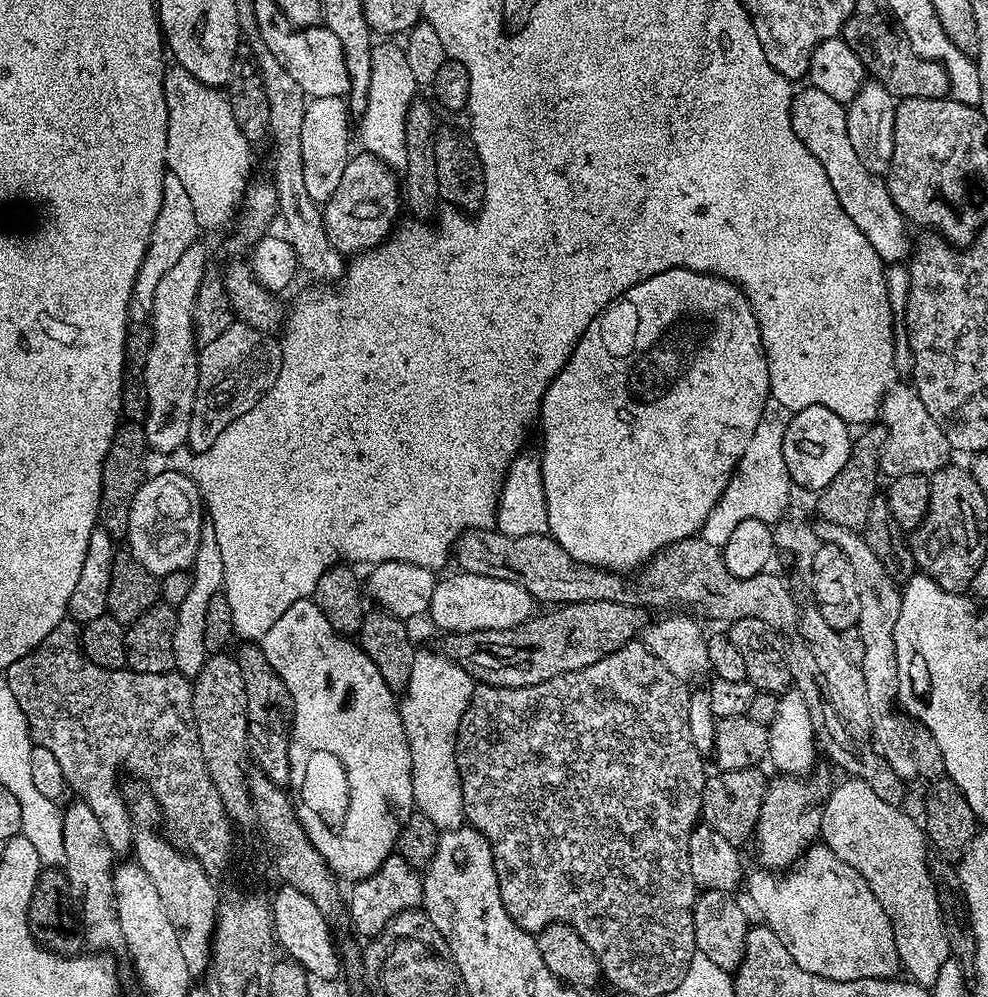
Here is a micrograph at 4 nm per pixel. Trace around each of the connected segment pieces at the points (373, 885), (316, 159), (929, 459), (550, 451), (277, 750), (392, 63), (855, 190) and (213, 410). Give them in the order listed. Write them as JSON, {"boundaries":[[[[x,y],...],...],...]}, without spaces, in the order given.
{"boundaries":[[[[393,854],[364,880],[351,885],[352,893],[346,896],[348,918],[351,927],[356,927],[357,937],[371,938],[384,931],[395,916],[419,909],[424,902],[424,882],[421,873],[408,865],[399,854]]],[[[327,94],[309,99],[306,106],[306,118],[302,118],[302,178],[306,182],[306,194],[310,194],[310,198],[321,206],[332,197],[334,190],[338,190],[338,182],[342,182],[342,170],[346,170],[350,159],[348,120],[350,121],[350,113],[347,99],[343,95],[329,96]]],[[[897,382],[888,389],[884,400],[880,403],[879,423],[888,431],[886,450],[880,453],[879,471],[888,478],[918,474],[931,477],[940,468],[949,467],[954,450],[950,442],[946,442],[946,434],[930,418],[926,406],[922,406],[922,398],[918,398],[915,388],[908,382]]],[[[671,268],[662,274],[654,274],[650,278],[640,280],[633,288],[622,293],[613,304],[609,304],[599,316],[594,318],[594,322],[590,322],[587,330],[580,335],[580,341],[576,343],[576,348],[572,351],[572,357],[566,362],[564,369],[556,375],[554,382],[550,382],[550,386],[544,395],[544,400],[540,403],[538,428],[540,424],[541,430],[544,431],[544,452],[542,451],[540,456],[541,476],[545,486],[545,496],[548,499],[548,532],[552,539],[557,540],[562,546],[562,550],[566,550],[566,554],[570,554],[570,558],[574,558],[580,564],[589,564],[591,568],[607,568],[610,572],[628,574],[647,564],[656,553],[670,547],[674,542],[684,540],[687,536],[697,535],[701,531],[699,528],[707,522],[708,515],[715,510],[716,503],[720,500],[720,495],[727,488],[730,488],[730,481],[733,479],[738,465],[744,459],[746,446],[750,442],[750,438],[754,438],[754,430],[758,426],[758,422],[764,413],[764,408],[768,403],[770,403],[770,370],[768,369],[766,354],[762,346],[762,334],[758,326],[758,318],[754,314],[746,294],[737,284],[731,284],[729,280],[723,280],[721,276],[711,276],[708,272],[695,272],[689,268]]],[[[244,642],[239,646],[241,648],[235,649],[234,655],[242,670],[242,682],[246,682],[248,755],[251,763],[267,780],[284,786],[291,779],[289,742],[292,740],[292,696],[274,666],[270,666],[259,643]]],[[[396,42],[373,43],[370,60],[370,90],[364,115],[359,119],[363,151],[376,156],[393,170],[403,169],[406,162],[406,120],[408,108],[417,99],[418,85],[410,70],[408,53]]],[[[804,86],[792,98],[792,125],[794,134],[798,134],[806,150],[810,150],[810,154],[818,158],[822,170],[826,170],[826,178],[830,178],[830,186],[834,186],[834,194],[838,194],[842,210],[846,210],[846,214],[850,214],[850,222],[866,234],[866,242],[874,246],[885,265],[907,261],[910,256],[909,225],[898,206],[894,206],[887,183],[858,162],[858,154],[854,154],[854,146],[850,146],[850,134],[846,134],[845,105],[834,102],[834,98],[830,98],[830,94],[822,94],[822,90]]],[[[233,322],[226,334],[218,334],[214,342],[199,349],[198,390],[190,414],[189,449],[203,450],[214,446],[218,434],[222,434],[230,422],[254,410],[269,388],[274,386],[282,358],[279,343],[272,339],[271,335],[254,330],[254,326]]]]}

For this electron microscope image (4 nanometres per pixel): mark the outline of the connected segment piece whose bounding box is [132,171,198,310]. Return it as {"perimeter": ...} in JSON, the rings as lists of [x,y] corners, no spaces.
{"perimeter":[[[165,171],[162,206],[158,210],[158,218],[150,234],[144,261],[132,287],[132,299],[137,309],[140,307],[151,310],[154,306],[154,293],[162,283],[162,277],[176,265],[178,258],[182,258],[182,254],[186,254],[186,250],[190,250],[192,244],[197,243],[196,232],[198,233],[198,225],[194,218],[194,206],[190,203],[190,194],[186,194],[186,186],[182,186],[182,182],[178,182],[178,178],[172,172]]]}

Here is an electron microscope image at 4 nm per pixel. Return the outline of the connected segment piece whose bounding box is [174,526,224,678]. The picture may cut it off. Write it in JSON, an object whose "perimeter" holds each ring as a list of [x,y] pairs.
{"perimeter":[[[205,526],[200,532],[198,554],[194,554],[194,562],[190,569],[192,585],[190,594],[176,608],[176,625],[174,626],[174,662],[175,671],[183,676],[195,678],[209,658],[206,650],[206,610],[210,607],[210,598],[221,595],[224,586],[222,570],[222,553],[218,551],[218,542],[214,530]]]}

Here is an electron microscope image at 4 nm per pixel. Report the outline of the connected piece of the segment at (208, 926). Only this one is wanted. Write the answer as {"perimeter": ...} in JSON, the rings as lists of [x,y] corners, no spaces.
{"perimeter":[[[140,790],[136,797],[130,800],[130,824],[134,829],[132,832],[131,851],[136,852],[135,863],[144,867],[146,874],[150,874],[150,882],[154,882],[154,887],[162,898],[162,906],[166,906],[166,914],[178,934],[178,946],[182,946],[182,958],[186,958],[189,977],[196,978],[199,972],[209,971],[210,953],[214,948],[214,933],[216,931],[216,917],[218,915],[218,895],[216,888],[212,885],[213,877],[197,862],[187,851],[175,848],[166,837],[160,836],[156,827],[162,821],[162,813],[156,799],[147,790]]]}

